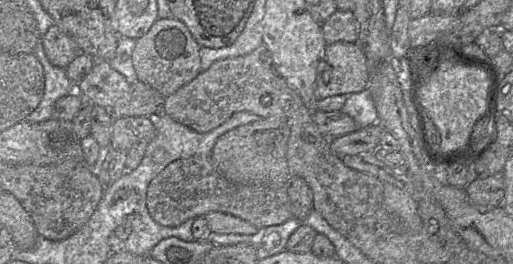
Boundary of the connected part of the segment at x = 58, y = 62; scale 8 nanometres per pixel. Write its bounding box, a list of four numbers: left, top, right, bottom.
[41,24,80,69]

